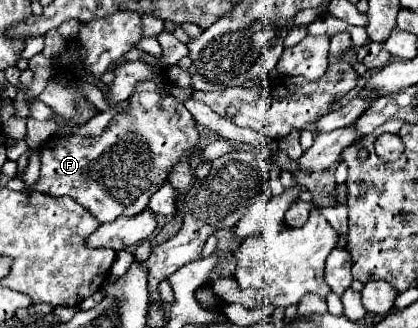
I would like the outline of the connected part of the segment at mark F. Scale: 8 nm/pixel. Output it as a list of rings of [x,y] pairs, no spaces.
[[[154,66],[154,70],[156,76],[146,82],[138,82],[134,94],[130,94],[128,98],[128,106],[108,122],[100,136],[80,136],[70,134],[68,130],[58,130],[52,138],[48,138],[40,148],[40,178],[34,184],[34,190],[50,196],[70,196],[78,204],[82,204],[90,214],[94,214],[100,222],[114,222],[120,216],[140,214],[148,206],[150,196],[166,182],[172,166],[180,158],[188,156],[190,148],[198,142],[200,136],[192,114],[184,108],[180,100],[176,100],[168,92],[168,70],[164,66]]]

